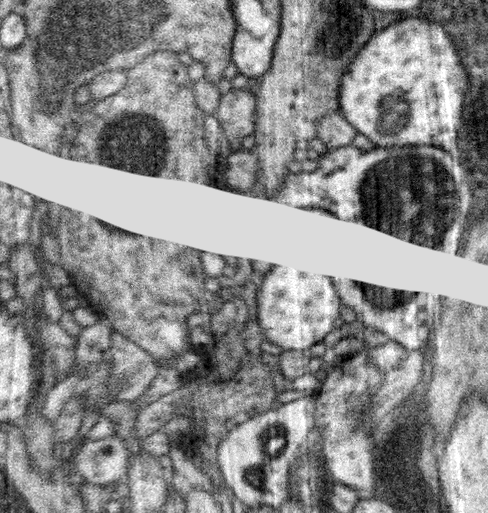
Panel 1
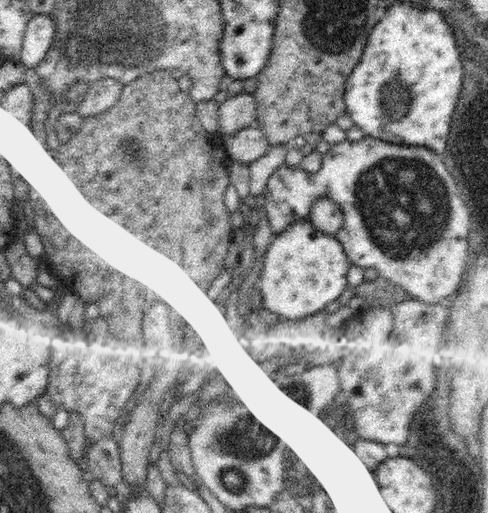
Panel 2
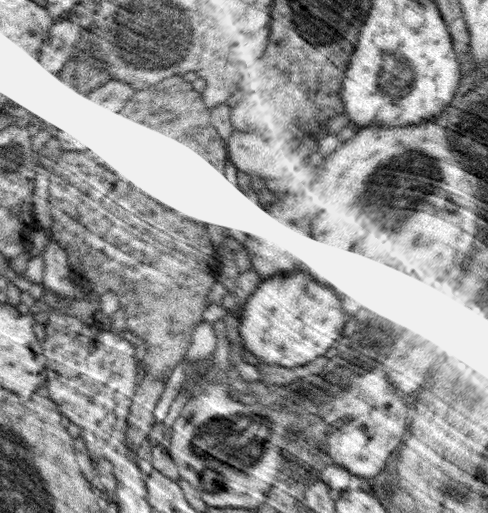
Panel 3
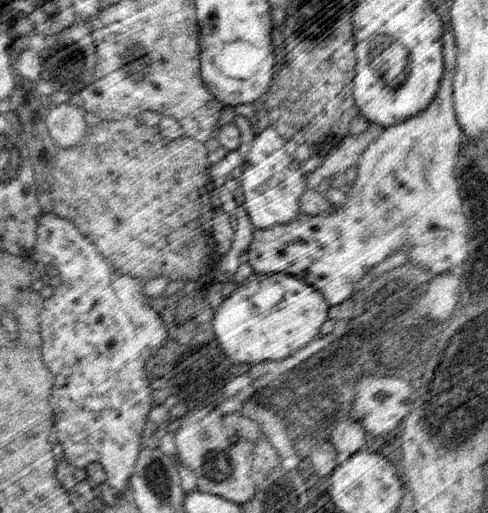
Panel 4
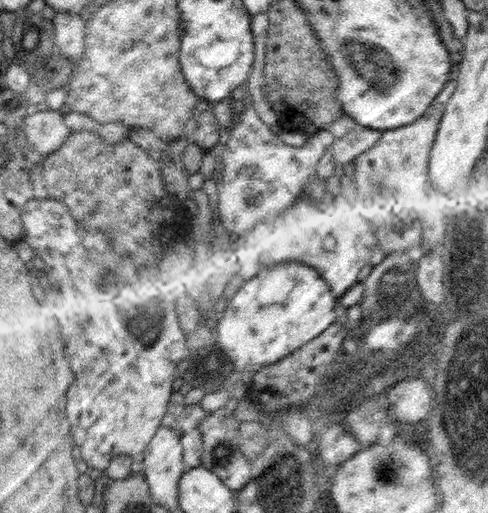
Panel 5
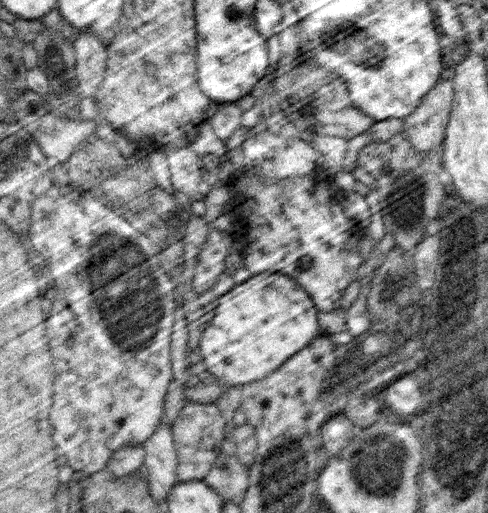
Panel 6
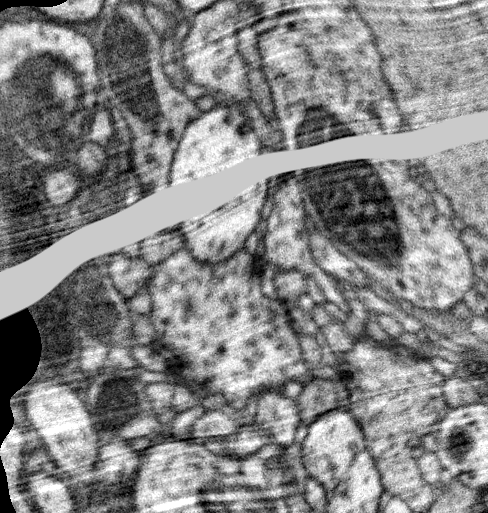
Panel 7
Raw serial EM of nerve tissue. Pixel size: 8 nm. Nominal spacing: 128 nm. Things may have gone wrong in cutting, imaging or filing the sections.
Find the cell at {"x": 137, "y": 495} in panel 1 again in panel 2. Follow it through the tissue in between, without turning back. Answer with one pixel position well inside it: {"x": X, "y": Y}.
{"x": 131, "y": 180}

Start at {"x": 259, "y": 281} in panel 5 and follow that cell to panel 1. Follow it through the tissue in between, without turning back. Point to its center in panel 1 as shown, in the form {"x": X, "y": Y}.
{"x": 299, "y": 309}

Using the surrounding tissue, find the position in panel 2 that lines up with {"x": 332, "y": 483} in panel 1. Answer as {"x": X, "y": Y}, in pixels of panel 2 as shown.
{"x": 363, "y": 447}

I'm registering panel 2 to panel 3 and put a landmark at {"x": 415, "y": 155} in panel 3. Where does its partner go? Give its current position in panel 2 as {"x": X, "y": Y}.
{"x": 413, "y": 170}

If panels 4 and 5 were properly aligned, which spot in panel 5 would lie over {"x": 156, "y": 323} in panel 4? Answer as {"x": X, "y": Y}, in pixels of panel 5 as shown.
{"x": 166, "y": 327}

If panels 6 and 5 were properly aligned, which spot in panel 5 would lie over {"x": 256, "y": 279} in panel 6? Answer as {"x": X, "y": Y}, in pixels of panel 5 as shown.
{"x": 265, "y": 278}

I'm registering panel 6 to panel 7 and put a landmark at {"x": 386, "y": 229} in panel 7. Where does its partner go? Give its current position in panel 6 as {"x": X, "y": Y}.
{"x": 95, "y": 245}

